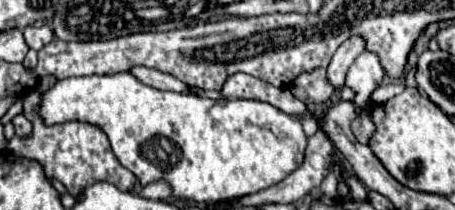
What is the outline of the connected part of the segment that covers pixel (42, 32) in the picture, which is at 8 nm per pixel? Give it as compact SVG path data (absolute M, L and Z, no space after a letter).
M27 26L23 30L23 34L25 34L27 46L33 48L33 50L41 50L45 44L55 40L55 34L53 34L53 30L49 26L39 26L39 28L37 26Z

